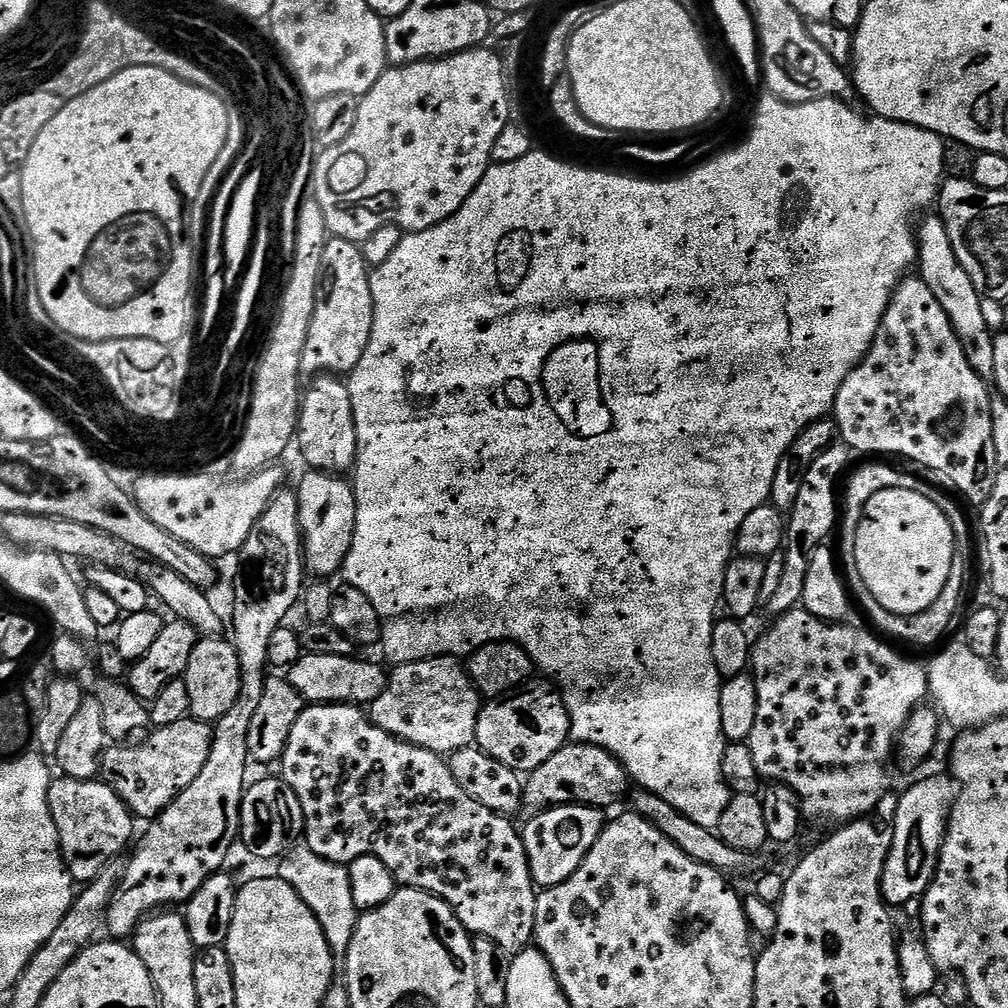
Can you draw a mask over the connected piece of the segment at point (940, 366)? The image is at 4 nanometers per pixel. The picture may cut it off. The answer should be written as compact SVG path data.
M908 278L897 287L892 294L892 301L888 304L886 314L880 323L878 334L872 343L872 349L864 355L864 360L856 369L848 375L846 382L838 390L838 398L834 409L836 425L840 427L839 439L847 444L849 449L860 452L889 452L892 456L905 456L940 476L945 476L970 503L975 506L983 506L988 501L990 494L996 485L996 451L994 450L994 426L992 425L992 401L993 393L988 393L989 385L966 362L966 350L962 350L962 342L958 340L958 334L954 332L954 326L950 318L946 316L946 310L942 310L938 298L934 298L930 286L919 278Z

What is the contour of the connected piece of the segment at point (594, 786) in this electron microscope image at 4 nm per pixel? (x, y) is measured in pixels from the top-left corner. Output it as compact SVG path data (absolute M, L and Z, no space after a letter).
M569 742L552 755L542 766L527 773L524 780L524 799L522 812L531 818L557 804L585 804L591 808L608 810L629 791L630 777L621 766L620 761L613 758L606 750L589 744Z

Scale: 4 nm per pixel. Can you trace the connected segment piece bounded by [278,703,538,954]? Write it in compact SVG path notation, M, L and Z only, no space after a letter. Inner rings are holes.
M309 703L303 710L298 718L298 722L294 722L294 730L290 730L290 738L286 742L286 750L284 755L278 761L278 768L281 768L282 779L289 784L290 788L294 790L297 795L298 801L302 806L302 814L304 815L304 833L303 839L306 841L306 846L310 850L314 850L314 854L318 854L322 858L326 858L335 864L343 864L345 866L352 863L354 858L362 858L363 856L373 856L382 862L386 862L386 870L390 870L390 874L394 874L397 885L400 888L416 888L420 892L428 892L432 896L438 896L440 899L445 900L446 903L453 908L456 917L464 923L465 928L473 937L485 936L494 942L498 942L498 946L502 946L502 950L511 952L513 954L521 952L522 949L529 947L533 943L536 935L536 898L538 895L537 885L532 882L532 875L530 874L530 866L526 858L526 850L524 849L524 837L512 825L513 821L509 817L501 816L498 812L492 812L486 806L482 806L482 802L474 802L474 798L470 798L470 794L466 794L466 790L462 790L462 786L458 786L458 782L454 782L454 774L448 769L448 761L441 753L431 752L425 748L420 748L416 744L407 744L405 740L399 740L396 736L392 736L386 730L382 730L379 726L372 721L371 715L363 707L357 706L355 703Z

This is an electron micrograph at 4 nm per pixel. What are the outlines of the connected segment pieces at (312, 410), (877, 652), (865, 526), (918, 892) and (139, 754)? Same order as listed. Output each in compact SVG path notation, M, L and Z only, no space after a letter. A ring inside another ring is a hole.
M321 374L311 381L312 384L303 389L300 402L300 420L296 424L295 443L300 444L300 456L312 470L323 470L344 474L355 465L358 450L358 434L354 426L354 406L350 402L350 390L347 383L339 375Z
M803 606L790 609L784 616L775 617L771 623L768 632L761 634L760 641L756 640L751 645L750 675L754 677L758 686L758 718L754 718L754 730L750 730L750 738L746 743L754 757L754 766L758 766L758 774L765 781L777 780L778 783L793 788L800 795L800 804L804 807L805 814L812 820L829 820L832 826L843 826L875 813L880 804L880 797L889 791L888 768L883 764L883 760L891 752L893 755L898 733L904 729L909 714L916 707L923 705L929 695L925 665L915 664L914 661L899 656L890 645L879 640L879 635L871 636L860 628L851 628L851 623L848 622L819 620Z
M891 488L882 490L866 502L866 510L862 514L862 522L856 531L854 558L858 558L858 574L862 574L862 582L866 582L866 590L878 598L878 602L886 610L905 618L926 610L936 600L945 595L944 587L950 584L950 570L954 562L956 535L946 522L946 514L942 514L940 504L931 500L931 495L915 492L909 488Z
M928 776L899 793L896 815L890 821L892 845L886 858L880 889L889 906L919 901L936 877L944 834L948 831L948 817L956 803L957 789L951 779Z
M189 718L174 722L170 726L153 727L148 734L149 736L141 744L120 742L109 747L100 757L99 774L99 779L109 784L118 794L118 798L122 798L122 802L133 817L140 819L141 816L144 822L151 822L161 812L166 811L170 802L174 802L174 798L178 798L178 794L182 794L182 790L186 790L186 786L190 786L190 782L198 778L198 774L202 774L202 766L206 766L206 758L210 758L214 728L209 721Z

